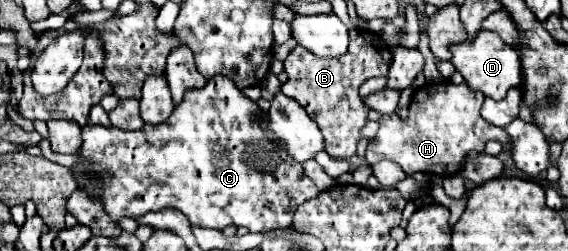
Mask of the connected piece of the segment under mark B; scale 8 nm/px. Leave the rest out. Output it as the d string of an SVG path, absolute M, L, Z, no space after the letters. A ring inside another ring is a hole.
M354 28L350 32L350 48L339 58L318 58L312 52L304 52L304 48L294 48L286 62L284 70L288 72L288 82L282 84L282 94L296 100L306 114L318 124L326 152L332 158L352 158L356 154L356 144L360 140L360 128L366 124L368 108L358 94L358 88L370 76L382 76L388 72L392 52L388 44L378 36L362 28Z

